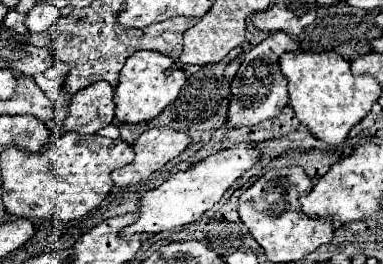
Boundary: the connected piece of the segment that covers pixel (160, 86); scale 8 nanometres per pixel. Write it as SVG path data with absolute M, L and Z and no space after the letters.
M155 51L133 53L123 65L119 85L115 89L115 99L113 99L117 105L115 117L121 123L143 123L157 117L171 101L175 101L187 77L183 69L169 71L171 67L173 67L173 59L167 55Z

